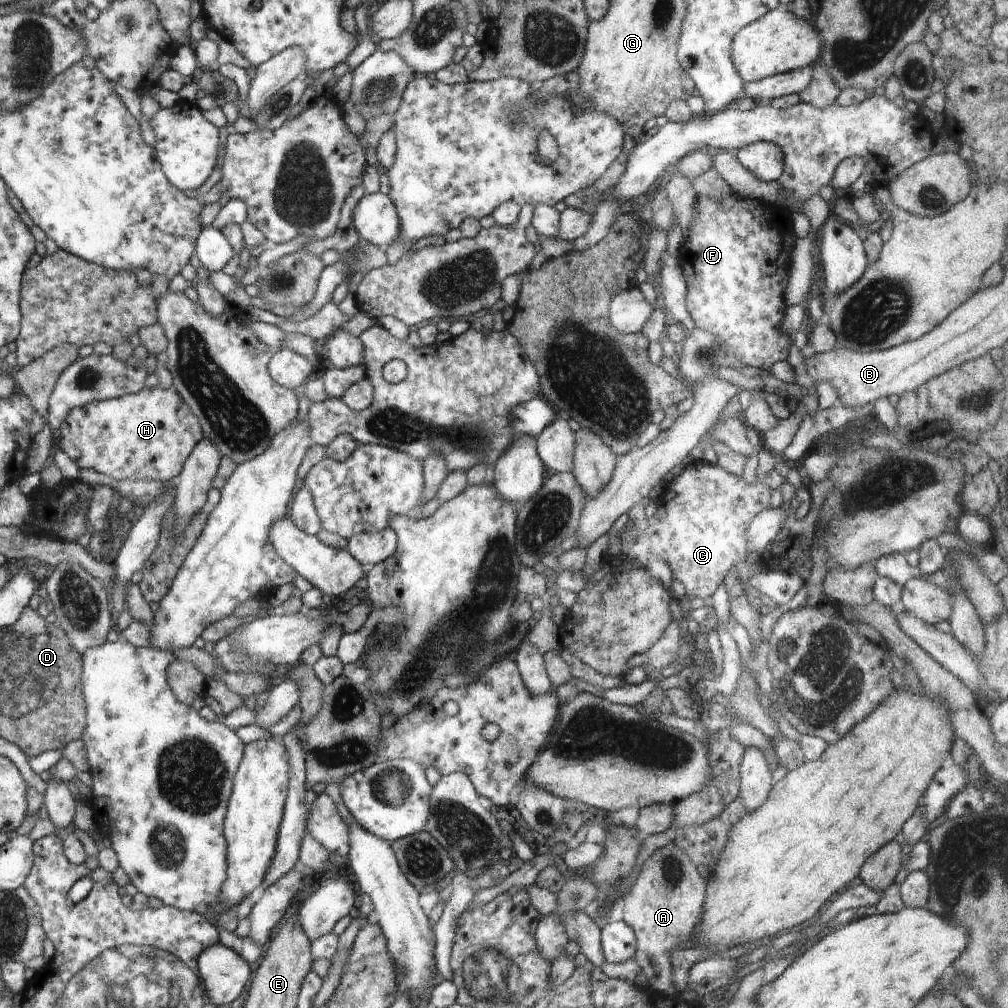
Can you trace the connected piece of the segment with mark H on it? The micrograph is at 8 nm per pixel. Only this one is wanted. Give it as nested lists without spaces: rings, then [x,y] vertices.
[[[144,388],[136,394],[122,398],[90,402],[82,408],[74,408],[59,427],[60,437],[56,446],[62,449],[80,469],[92,469],[110,480],[148,480],[148,482],[170,482],[178,478],[185,461],[196,444],[203,440],[200,424],[192,410],[172,388]]]

